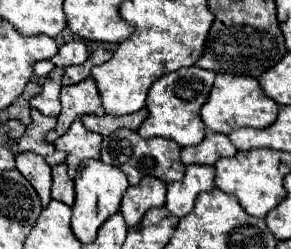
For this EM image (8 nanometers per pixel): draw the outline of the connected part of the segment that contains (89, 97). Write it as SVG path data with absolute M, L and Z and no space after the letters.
M86 78L72 86L64 86L60 102L62 102L62 112L58 114L56 128L46 134L48 142L54 142L56 138L60 138L70 128L74 118L78 118L78 116L84 116L84 114L104 116L100 92L92 78Z

